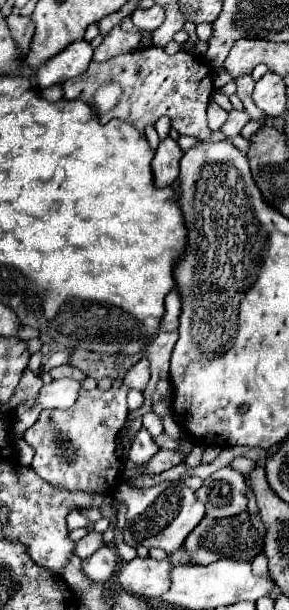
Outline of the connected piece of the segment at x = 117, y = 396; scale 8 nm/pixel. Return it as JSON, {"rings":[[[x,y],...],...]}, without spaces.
{"rings":[[[115,384],[113,388],[101,390],[81,390],[77,402],[69,410],[43,410],[39,420],[25,432],[25,442],[35,450],[31,468],[51,484],[65,484],[69,490],[87,490],[87,492],[109,492],[119,482],[119,460],[115,454],[117,434],[125,422],[125,402],[127,388],[123,384]]]}

